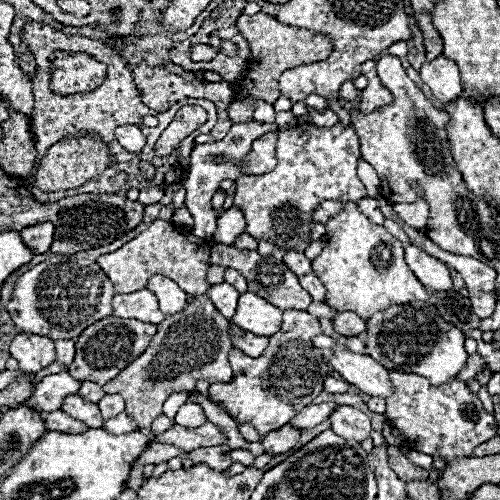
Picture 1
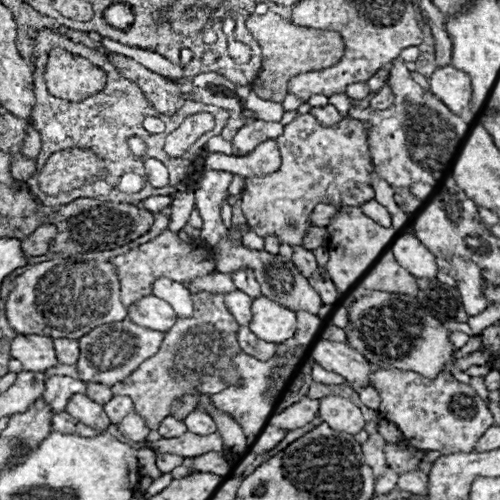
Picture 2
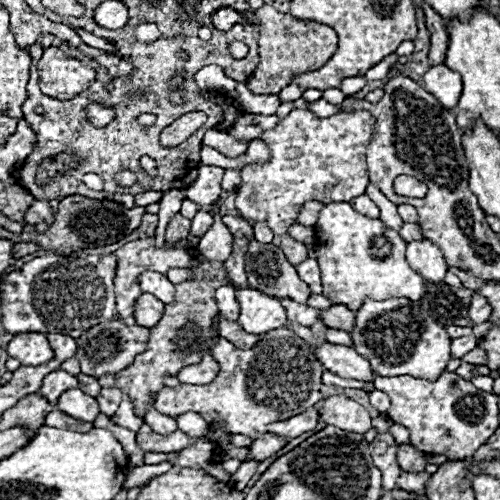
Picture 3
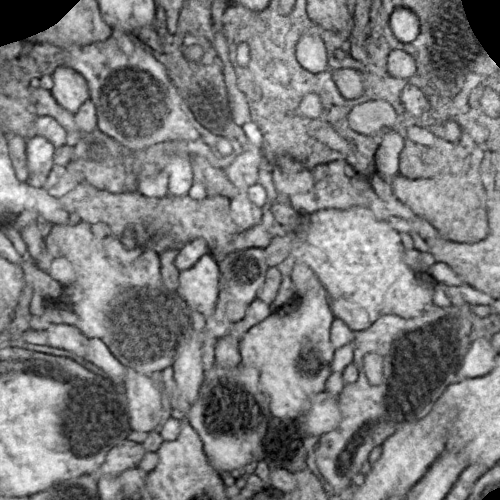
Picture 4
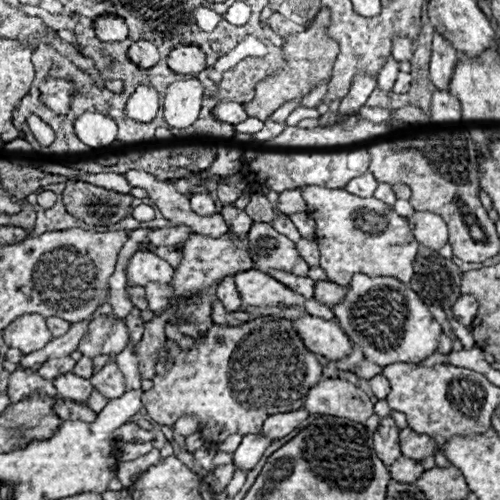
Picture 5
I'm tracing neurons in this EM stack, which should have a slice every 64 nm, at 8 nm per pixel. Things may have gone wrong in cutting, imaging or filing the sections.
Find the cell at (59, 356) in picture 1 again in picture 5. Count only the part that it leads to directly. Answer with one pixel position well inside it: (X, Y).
(58, 326)

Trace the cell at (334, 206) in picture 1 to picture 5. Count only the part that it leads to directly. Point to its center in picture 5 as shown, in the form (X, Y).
(290, 203)

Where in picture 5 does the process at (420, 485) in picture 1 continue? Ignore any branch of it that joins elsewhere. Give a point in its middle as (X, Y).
(405, 470)

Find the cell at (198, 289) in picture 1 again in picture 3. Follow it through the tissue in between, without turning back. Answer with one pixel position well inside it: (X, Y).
(139, 256)

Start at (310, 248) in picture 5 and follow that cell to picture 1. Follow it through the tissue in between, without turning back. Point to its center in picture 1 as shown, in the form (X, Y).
(314, 287)

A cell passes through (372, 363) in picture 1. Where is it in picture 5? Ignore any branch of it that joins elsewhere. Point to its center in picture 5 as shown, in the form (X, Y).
(328, 338)

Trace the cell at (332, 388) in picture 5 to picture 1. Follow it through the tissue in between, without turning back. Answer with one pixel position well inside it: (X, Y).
(349, 422)

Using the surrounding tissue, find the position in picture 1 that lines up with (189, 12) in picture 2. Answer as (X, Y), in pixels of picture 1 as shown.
(183, 9)

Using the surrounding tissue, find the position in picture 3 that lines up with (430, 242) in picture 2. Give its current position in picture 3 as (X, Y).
(442, 249)

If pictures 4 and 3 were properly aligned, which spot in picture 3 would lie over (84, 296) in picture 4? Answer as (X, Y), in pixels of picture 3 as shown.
(223, 420)

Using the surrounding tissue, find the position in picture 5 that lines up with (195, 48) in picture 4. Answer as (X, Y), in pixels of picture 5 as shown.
(42, 194)

